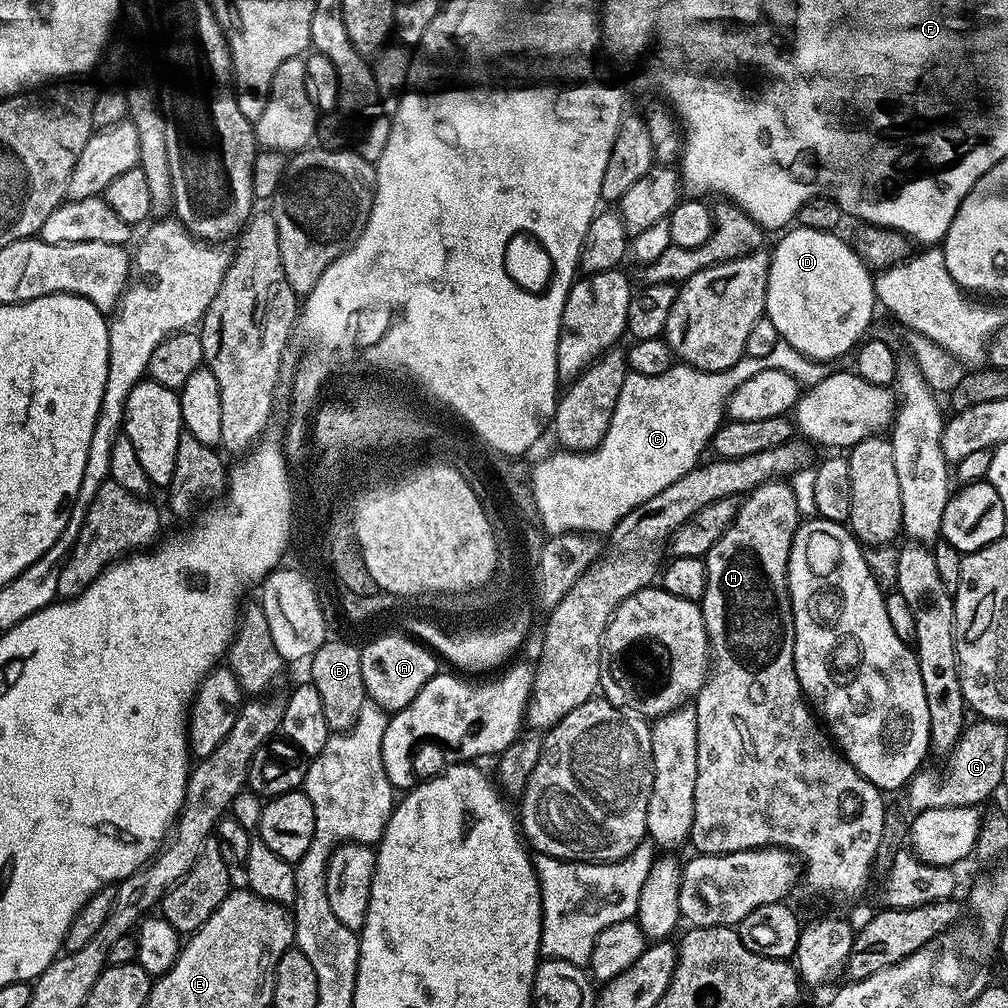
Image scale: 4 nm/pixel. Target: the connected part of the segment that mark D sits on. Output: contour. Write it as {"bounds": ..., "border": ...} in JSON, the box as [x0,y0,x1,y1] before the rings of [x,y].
{"bounds":[766,226,878,362],"border":[[[799,226],[793,227],[791,230],[785,231],[784,236],[780,240],[780,245],[776,249],[771,249],[770,255],[772,265],[770,266],[770,286],[766,294],[766,320],[772,323],[774,331],[780,335],[779,339],[790,345],[796,352],[801,352],[808,360],[813,362],[825,362],[824,360],[840,360],[843,356],[851,357],[856,349],[860,347],[862,341],[869,335],[868,327],[872,324],[872,319],[876,316],[876,308],[878,309],[878,301],[876,299],[876,281],[874,279],[873,269],[865,264],[851,243],[848,244],[836,232],[819,232],[818,230],[810,230]]]}

